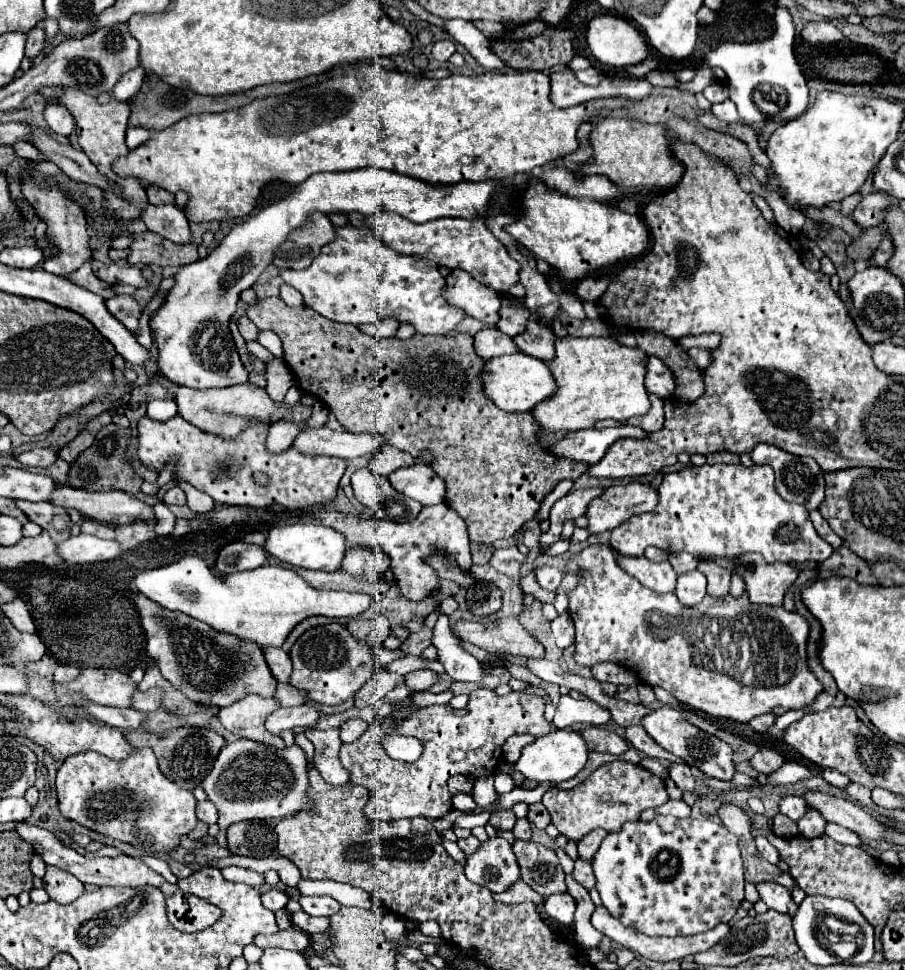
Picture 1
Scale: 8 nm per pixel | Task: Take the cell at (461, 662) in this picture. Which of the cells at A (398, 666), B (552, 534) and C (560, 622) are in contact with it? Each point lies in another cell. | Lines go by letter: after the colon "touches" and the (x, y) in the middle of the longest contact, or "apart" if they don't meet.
A: touches (441, 664)
B: apart
C: apart

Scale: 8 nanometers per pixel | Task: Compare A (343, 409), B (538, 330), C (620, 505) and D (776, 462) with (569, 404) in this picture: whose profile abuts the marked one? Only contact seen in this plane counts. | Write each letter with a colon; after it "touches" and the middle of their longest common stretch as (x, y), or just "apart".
A: touches (534, 421)
B: touches (554, 351)
C: apart
D: apart

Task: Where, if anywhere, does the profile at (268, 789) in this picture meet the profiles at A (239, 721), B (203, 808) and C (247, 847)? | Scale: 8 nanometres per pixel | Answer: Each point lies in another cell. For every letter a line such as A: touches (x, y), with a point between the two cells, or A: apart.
A: touches (262, 743)
B: touches (216, 808)
C: touches (239, 821)

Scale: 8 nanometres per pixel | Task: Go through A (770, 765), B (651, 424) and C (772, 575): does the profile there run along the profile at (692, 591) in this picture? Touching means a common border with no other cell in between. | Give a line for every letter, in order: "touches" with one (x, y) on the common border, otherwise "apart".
A: apart
B: apart
C: apart

